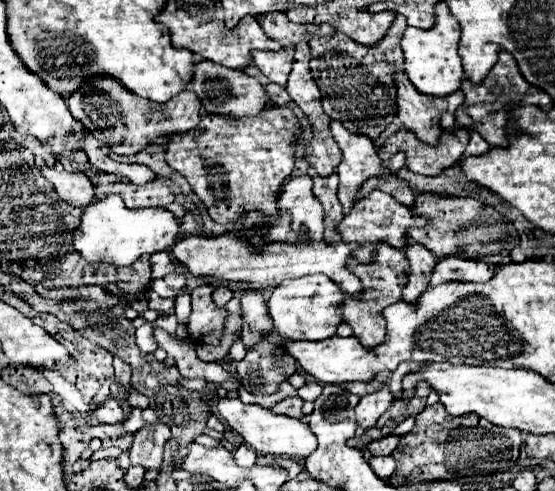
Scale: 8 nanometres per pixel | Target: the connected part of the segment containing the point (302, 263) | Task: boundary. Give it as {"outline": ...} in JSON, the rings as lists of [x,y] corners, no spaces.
{"outline":[[[228,232],[216,238],[206,236],[186,236],[172,244],[170,254],[176,262],[184,264],[192,276],[216,278],[224,282],[250,282],[258,288],[276,288],[286,278],[302,278],[308,274],[324,274],[336,284],[344,284],[344,292],[350,296],[362,294],[362,282],[348,270],[348,262],[352,260],[352,252],[356,244],[334,242],[326,244],[324,240],[314,244],[262,244],[262,248],[254,248],[246,244],[240,236]]]}

